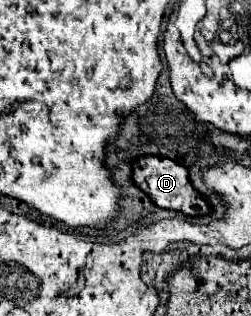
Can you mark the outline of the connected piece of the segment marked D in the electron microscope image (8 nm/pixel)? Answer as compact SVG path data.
M141 156L133 164L131 180L159 208L177 210L177 212L183 212L183 214L189 214L189 216L201 216L201 214L209 214L211 212L209 204L197 194L197 190L189 182L187 168L183 168L181 164L177 164L177 162L169 160L169 158L163 158L163 156Z

